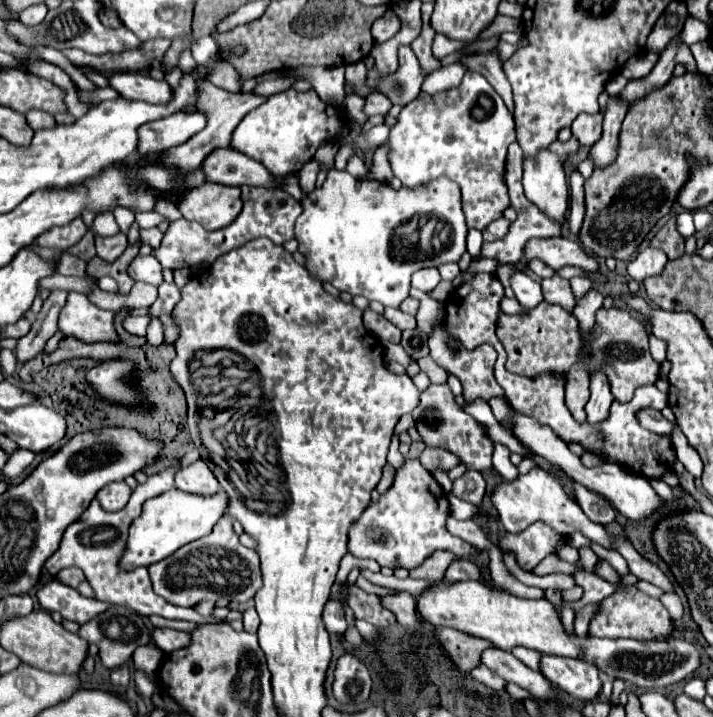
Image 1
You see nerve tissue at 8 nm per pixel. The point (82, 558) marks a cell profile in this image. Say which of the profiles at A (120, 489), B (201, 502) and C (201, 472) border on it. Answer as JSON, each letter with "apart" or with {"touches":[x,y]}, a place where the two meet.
{"A":{"touches":[114,510]},"B":{"touches":[127,534]},"C":{"touches":[173,477]}}

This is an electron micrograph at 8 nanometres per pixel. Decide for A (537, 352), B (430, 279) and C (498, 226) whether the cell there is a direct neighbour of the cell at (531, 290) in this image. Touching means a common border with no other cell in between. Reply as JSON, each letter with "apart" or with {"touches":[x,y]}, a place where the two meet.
{"A":{"touches":[536,305]},"B":"apart","C":"apart"}

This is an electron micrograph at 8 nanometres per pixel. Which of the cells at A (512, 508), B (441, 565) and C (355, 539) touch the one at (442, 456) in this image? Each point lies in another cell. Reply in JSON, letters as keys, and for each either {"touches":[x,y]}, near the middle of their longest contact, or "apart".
{"A":"apart","B":"apart","C":{"touches":[423,465]}}

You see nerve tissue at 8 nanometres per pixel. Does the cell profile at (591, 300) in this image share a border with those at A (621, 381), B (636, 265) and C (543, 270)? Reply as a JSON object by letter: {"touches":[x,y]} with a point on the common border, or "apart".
{"A":{"touches":[594,322]},"B":"apart","C":"apart"}

